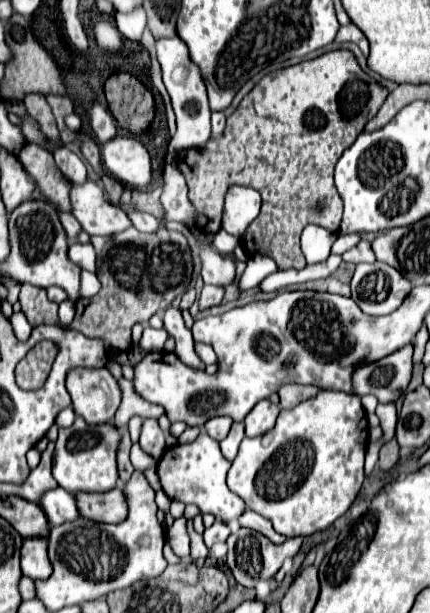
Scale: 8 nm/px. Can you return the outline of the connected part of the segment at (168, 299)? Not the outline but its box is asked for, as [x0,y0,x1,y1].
[69,230,193,352]

